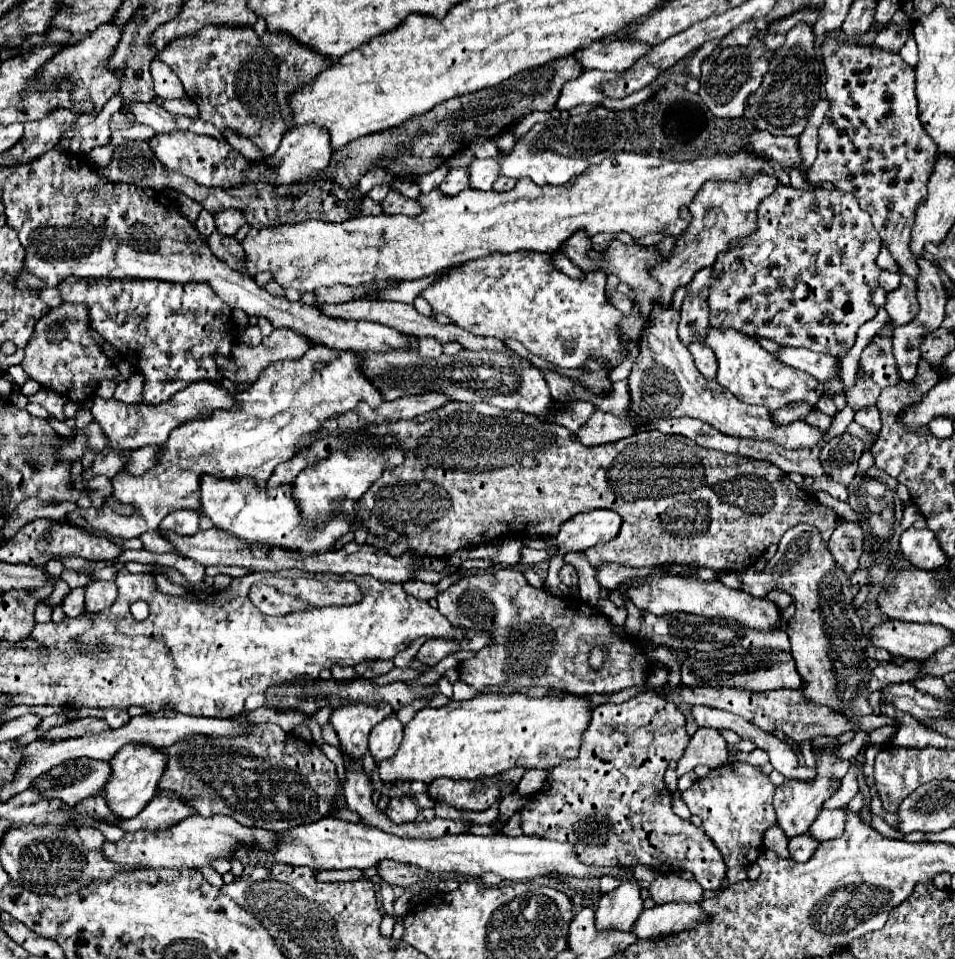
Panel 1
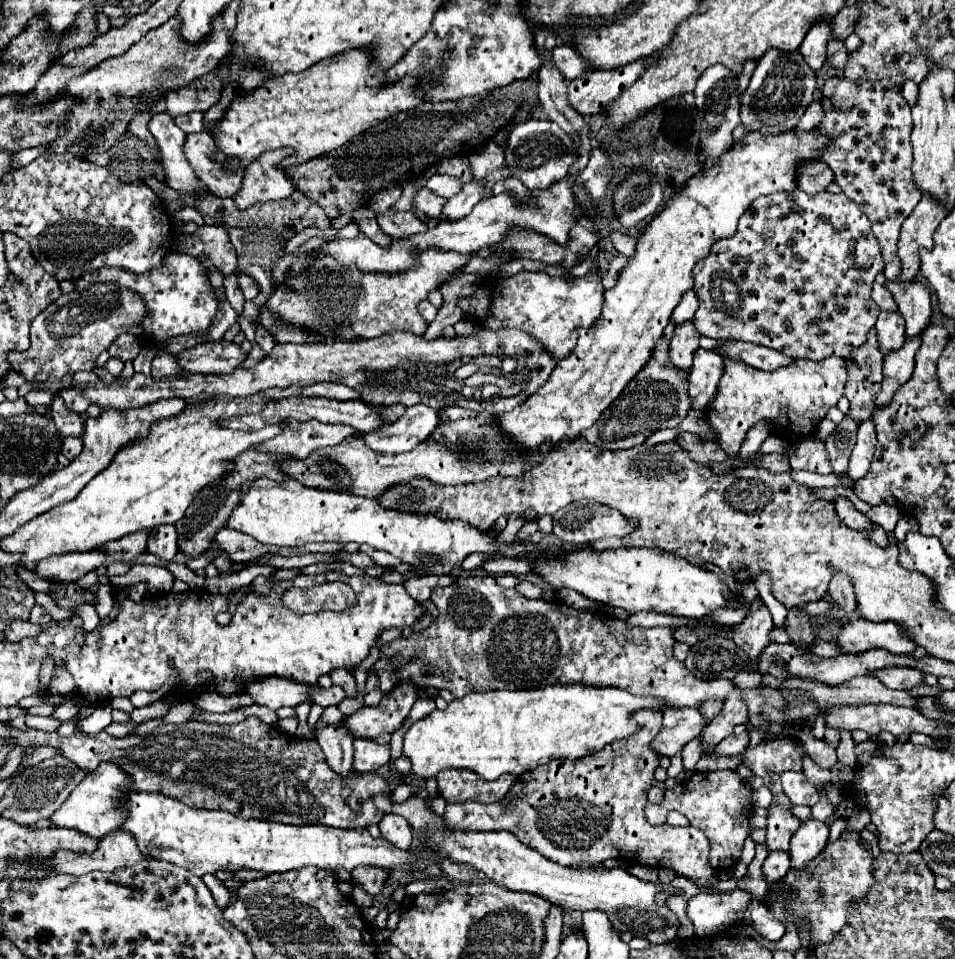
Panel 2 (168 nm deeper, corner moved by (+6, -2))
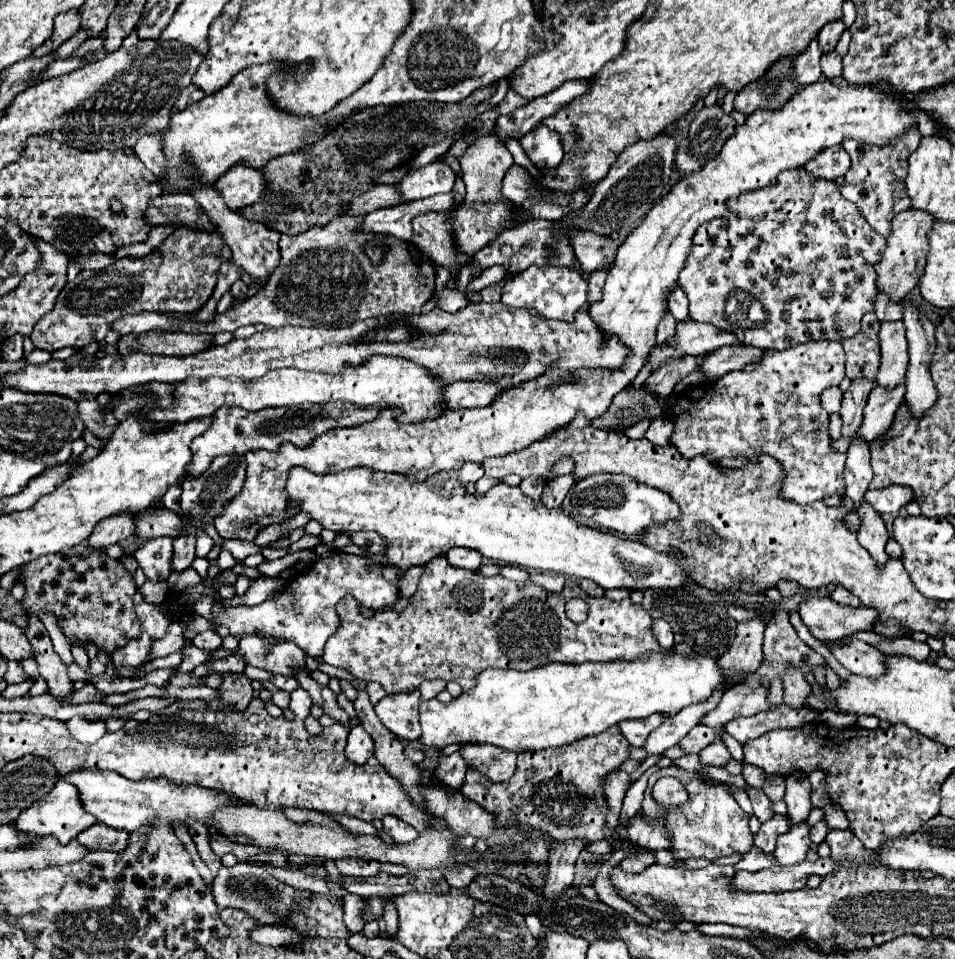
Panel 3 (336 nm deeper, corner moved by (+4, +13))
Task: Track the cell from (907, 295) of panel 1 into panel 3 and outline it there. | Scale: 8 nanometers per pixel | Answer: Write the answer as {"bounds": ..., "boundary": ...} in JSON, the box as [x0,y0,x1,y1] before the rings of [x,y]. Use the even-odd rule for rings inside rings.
{"bounds":[876,320,908,388],"boundary":[[[900,320],[884,322],[880,326],[878,338],[882,346],[882,360],[876,382],[894,388],[904,382],[904,374],[908,366],[908,342],[904,338],[904,324]]]}

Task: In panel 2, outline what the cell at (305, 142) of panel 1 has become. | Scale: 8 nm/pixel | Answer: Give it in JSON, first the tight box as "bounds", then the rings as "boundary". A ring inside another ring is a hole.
{"bounds":[234,149,292,209],"boundary":[[[284,149],[264,151],[246,167],[242,187],[234,195],[234,203],[240,209],[292,195],[292,183],[288,183],[286,173],[278,169],[278,163],[284,159],[284,155],[288,155]]]}

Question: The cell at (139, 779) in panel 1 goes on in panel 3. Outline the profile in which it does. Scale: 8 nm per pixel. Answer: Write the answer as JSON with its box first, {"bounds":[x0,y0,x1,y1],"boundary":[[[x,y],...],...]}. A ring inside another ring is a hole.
{"bounds":[14,780,98,844],"boundary":[[[58,780],[56,786],[52,788],[52,792],[44,798],[40,798],[38,802],[34,802],[30,808],[26,808],[18,820],[14,822],[16,828],[20,832],[26,832],[28,834],[28,840],[24,840],[22,844],[28,844],[32,838],[36,836],[54,836],[58,838],[62,844],[68,844],[70,840],[74,840],[84,828],[90,828],[90,824],[96,824],[98,820],[94,820],[94,816],[90,816],[84,808],[82,808],[82,802],[80,802],[80,796],[78,796],[78,790],[74,788],[74,784],[66,782],[66,780]]]}

